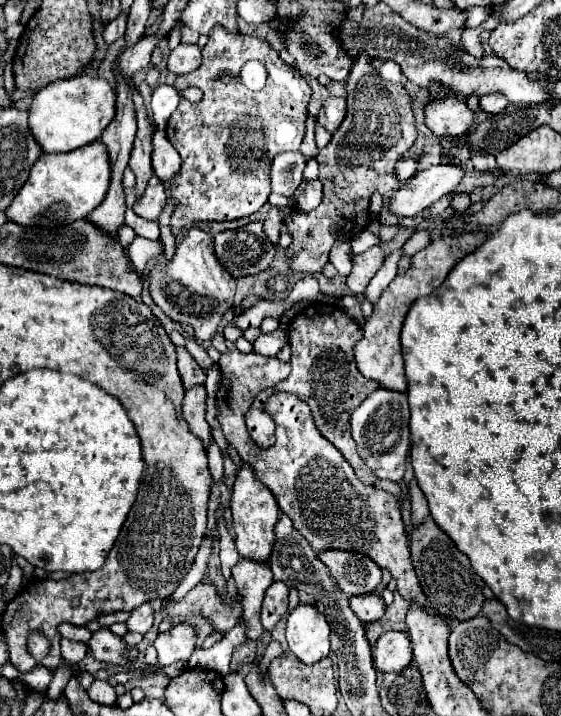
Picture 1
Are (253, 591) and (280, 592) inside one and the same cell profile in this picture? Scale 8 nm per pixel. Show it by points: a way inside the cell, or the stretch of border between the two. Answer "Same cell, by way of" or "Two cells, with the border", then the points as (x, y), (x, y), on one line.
Two cells, with the border (264, 629), (260, 619), (262, 603), (267, 588), (269, 588), (269, 586), (271, 586), (271, 584), (274, 581)

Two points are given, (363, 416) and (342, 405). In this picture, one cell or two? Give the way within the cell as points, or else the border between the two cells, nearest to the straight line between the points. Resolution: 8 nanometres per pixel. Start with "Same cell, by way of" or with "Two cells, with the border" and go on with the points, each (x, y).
Two cells, with the border (378, 479), (375, 473), (360, 459), (348, 425), (355, 408), (358, 408), (371, 392), (380, 387)

